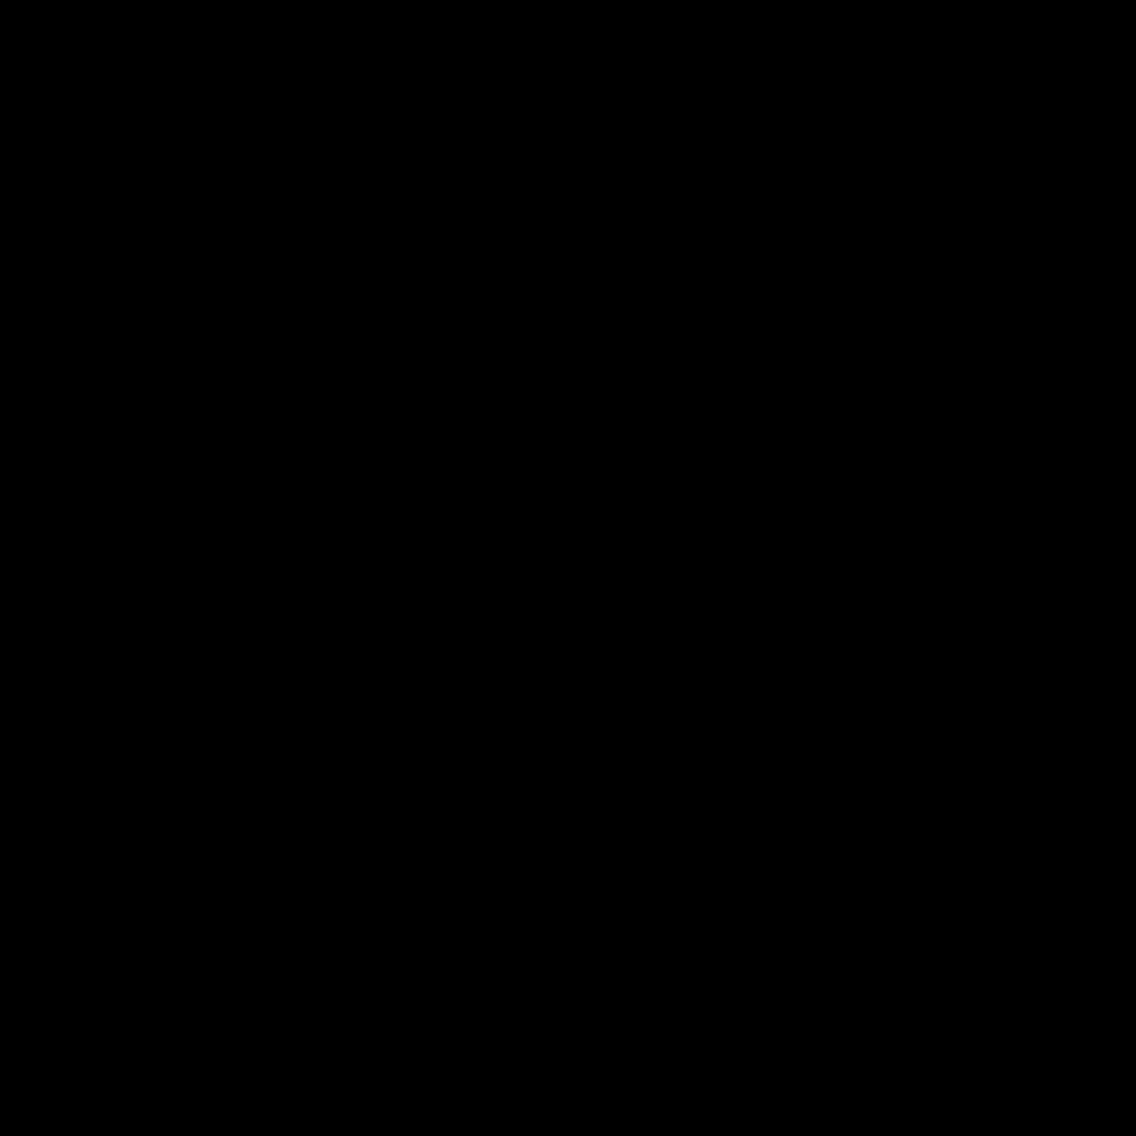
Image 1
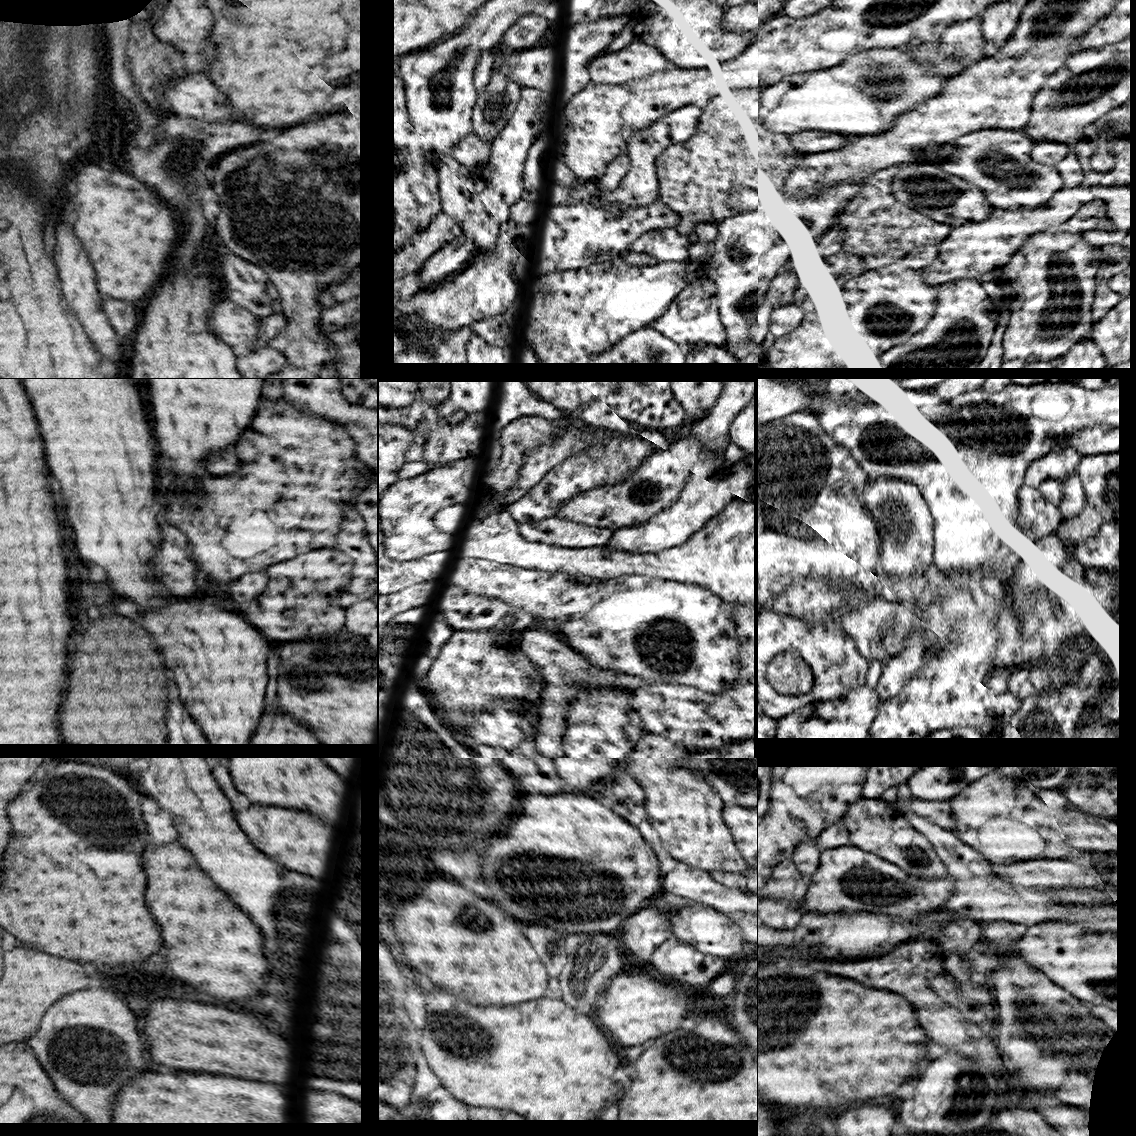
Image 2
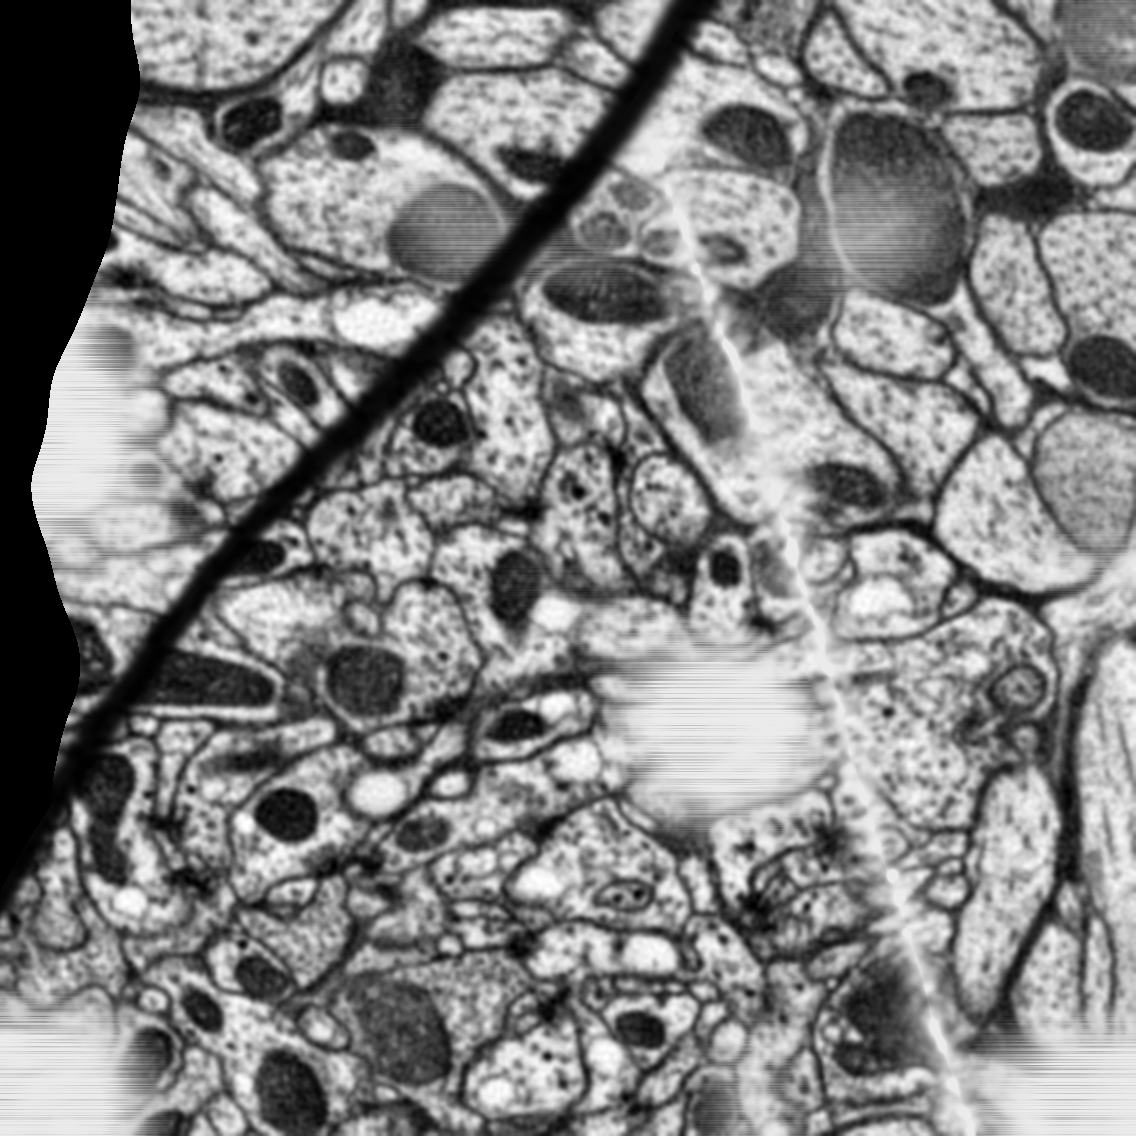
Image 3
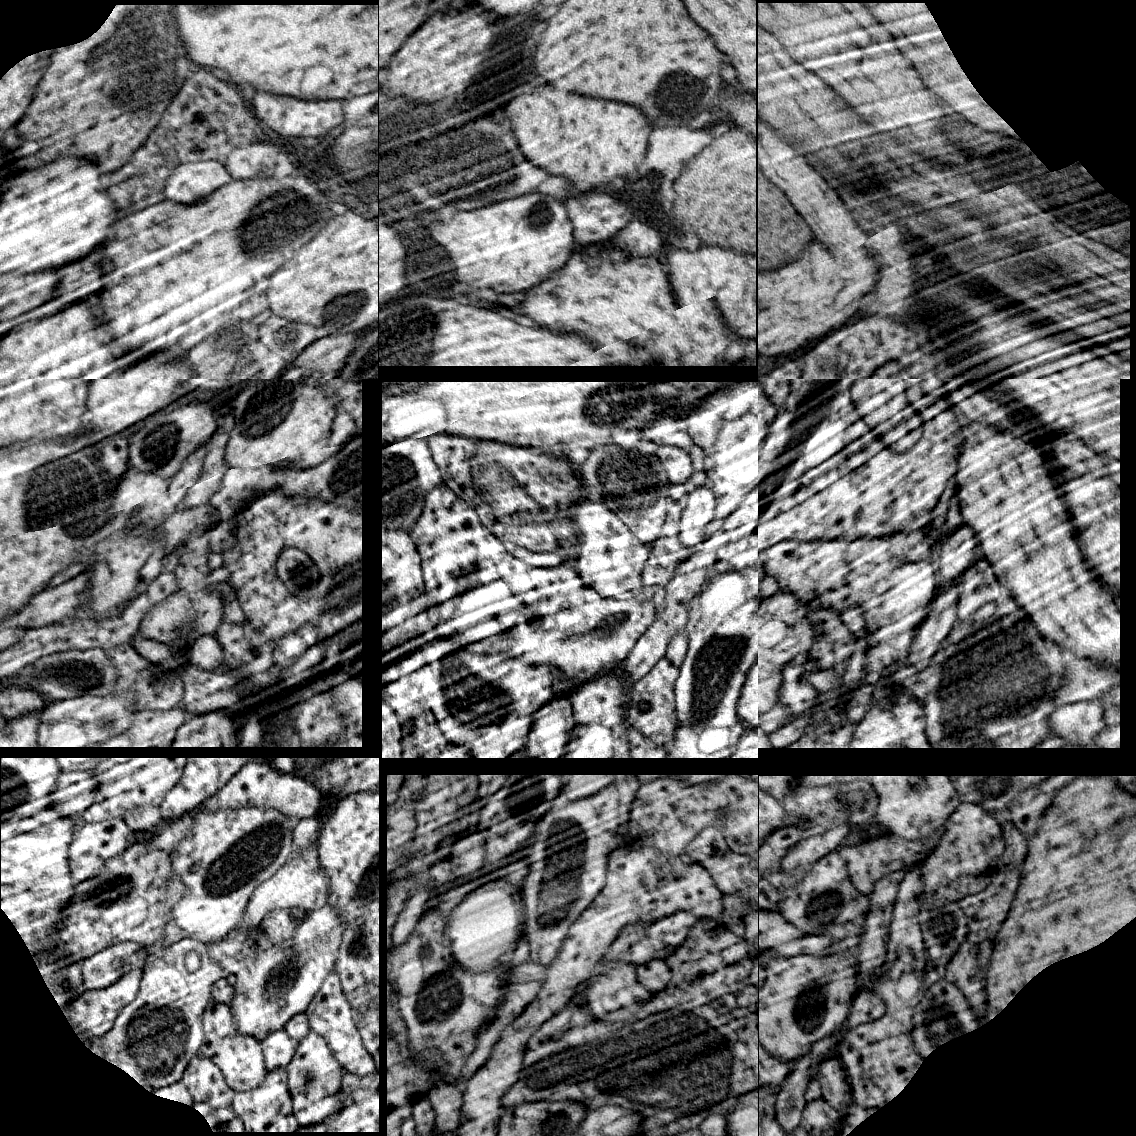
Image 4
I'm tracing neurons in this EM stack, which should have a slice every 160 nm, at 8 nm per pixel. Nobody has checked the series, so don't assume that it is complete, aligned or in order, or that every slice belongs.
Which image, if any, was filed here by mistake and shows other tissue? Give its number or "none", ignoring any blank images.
none

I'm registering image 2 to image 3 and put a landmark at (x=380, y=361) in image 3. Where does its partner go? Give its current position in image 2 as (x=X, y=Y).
(x=849, y=900)

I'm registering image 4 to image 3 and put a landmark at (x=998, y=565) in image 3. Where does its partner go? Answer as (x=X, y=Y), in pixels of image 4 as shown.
(x=787, y=337)

